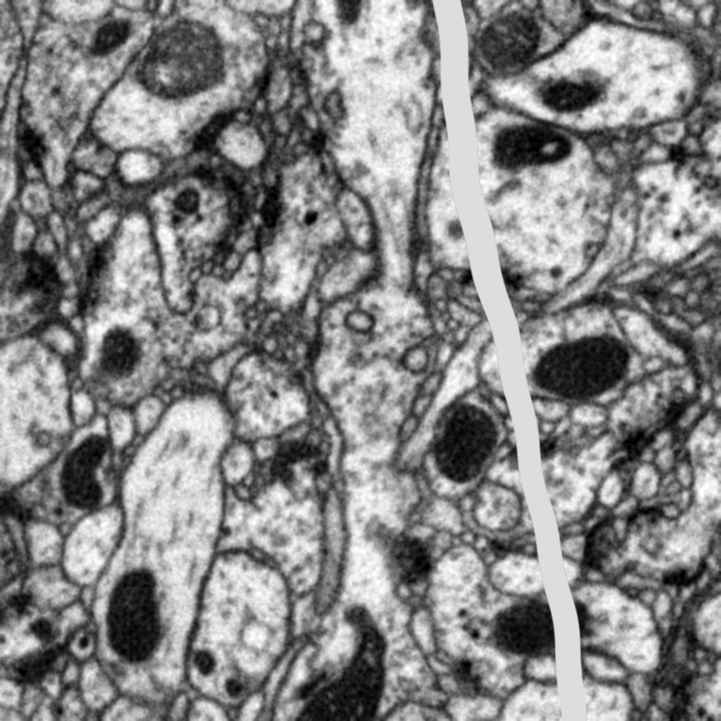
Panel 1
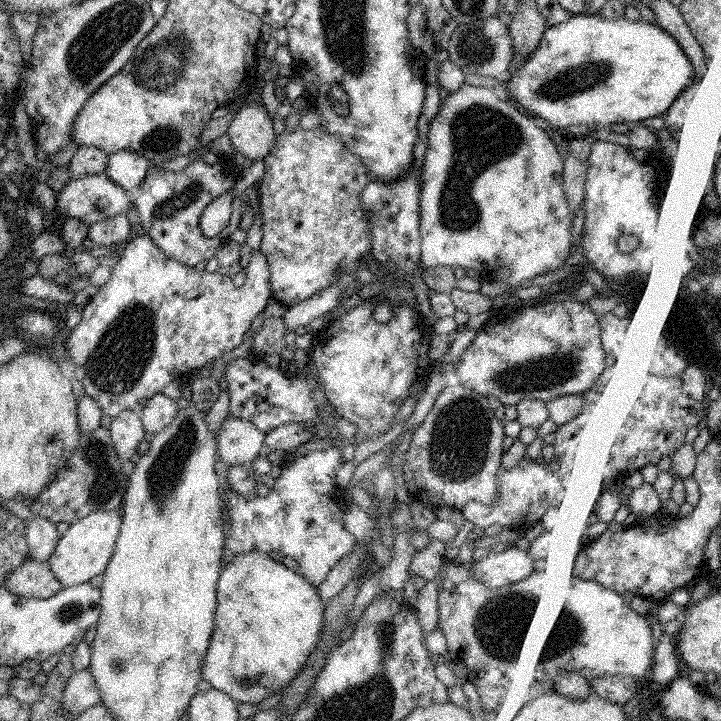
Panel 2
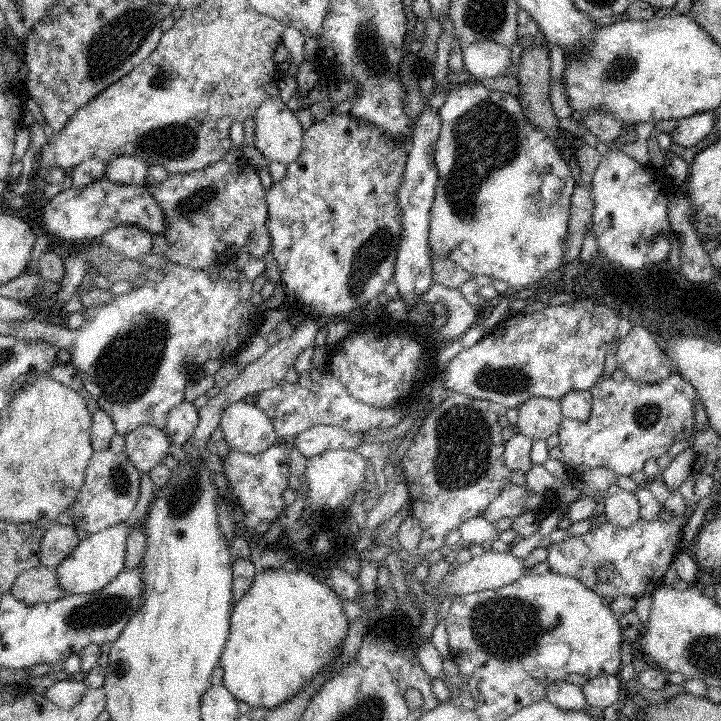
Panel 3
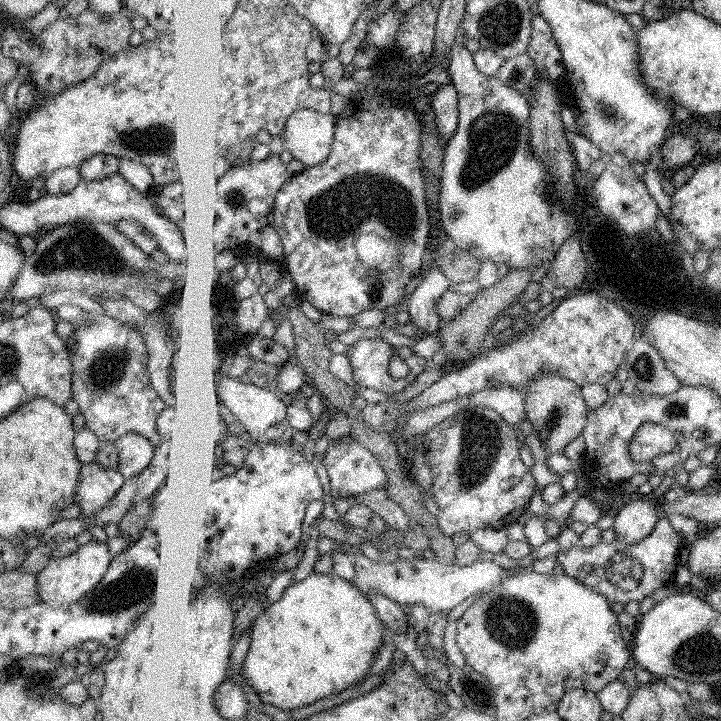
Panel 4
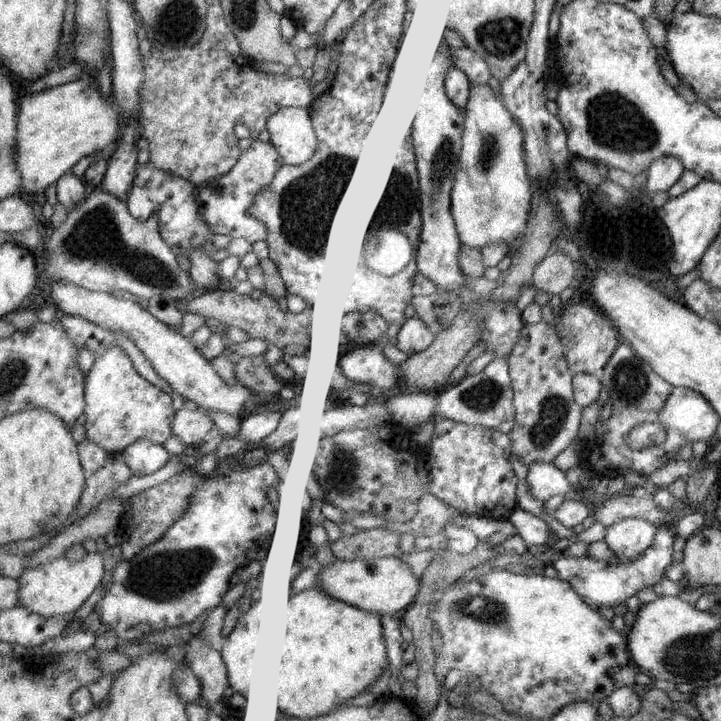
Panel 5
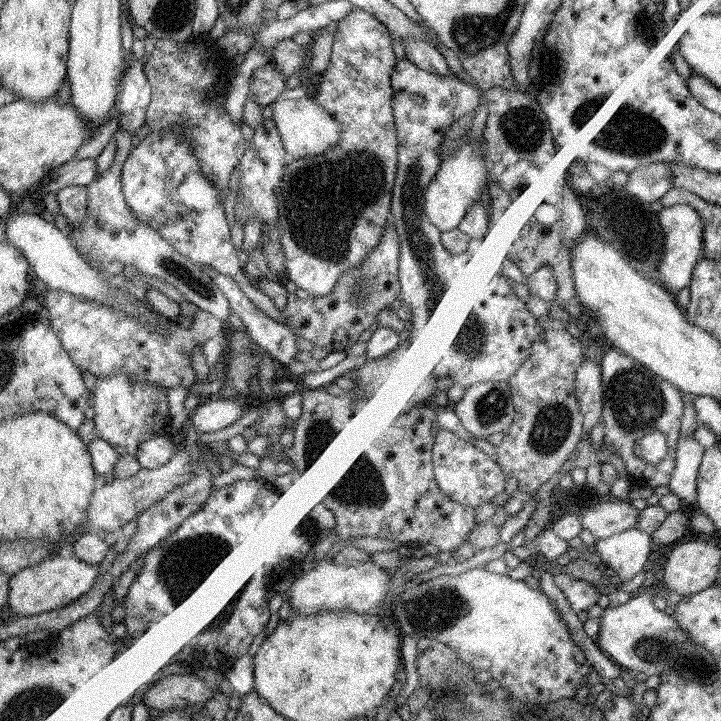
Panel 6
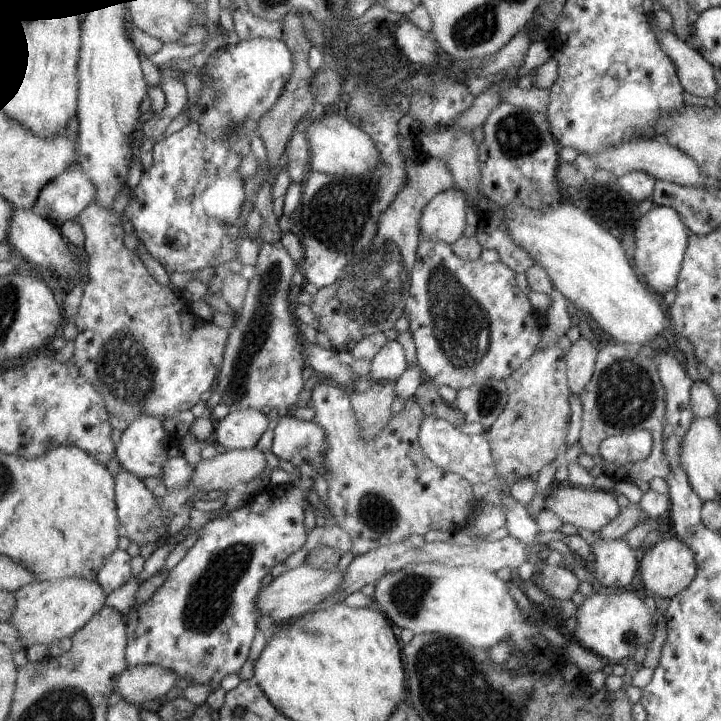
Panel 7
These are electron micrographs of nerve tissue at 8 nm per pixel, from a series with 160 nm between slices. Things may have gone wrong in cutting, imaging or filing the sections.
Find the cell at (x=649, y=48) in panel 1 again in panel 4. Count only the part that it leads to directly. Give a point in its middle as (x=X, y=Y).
(x=702, y=64)

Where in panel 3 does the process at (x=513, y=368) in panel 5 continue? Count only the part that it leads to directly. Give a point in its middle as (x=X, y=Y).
(x=539, y=418)

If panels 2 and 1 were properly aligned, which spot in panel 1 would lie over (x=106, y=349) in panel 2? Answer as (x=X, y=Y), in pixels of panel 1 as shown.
(x=104, y=352)

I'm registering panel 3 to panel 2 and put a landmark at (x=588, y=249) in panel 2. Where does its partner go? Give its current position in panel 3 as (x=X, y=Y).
(x=601, y=253)

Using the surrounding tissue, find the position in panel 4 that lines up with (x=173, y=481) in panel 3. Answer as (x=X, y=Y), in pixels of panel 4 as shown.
(x=154, y=480)

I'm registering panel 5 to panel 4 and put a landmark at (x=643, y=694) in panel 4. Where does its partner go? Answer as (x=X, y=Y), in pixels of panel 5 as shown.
(x=654, y=699)

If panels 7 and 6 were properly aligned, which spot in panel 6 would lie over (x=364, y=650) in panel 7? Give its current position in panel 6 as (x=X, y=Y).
(x=370, y=655)

